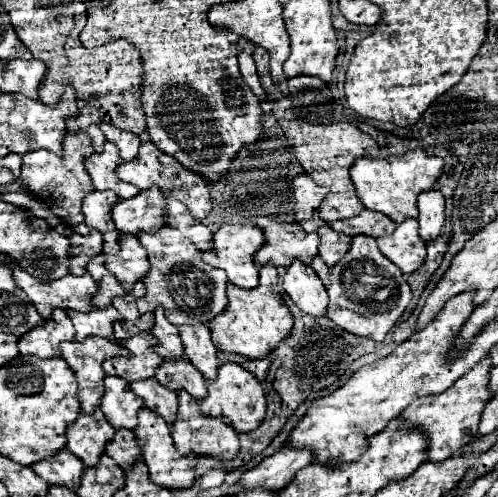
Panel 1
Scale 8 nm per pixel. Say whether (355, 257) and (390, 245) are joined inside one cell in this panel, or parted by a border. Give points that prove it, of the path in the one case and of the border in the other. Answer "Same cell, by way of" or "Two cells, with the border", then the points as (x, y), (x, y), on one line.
Two cells, with the border (376, 239), (382, 254), (394, 262), (405, 275)

